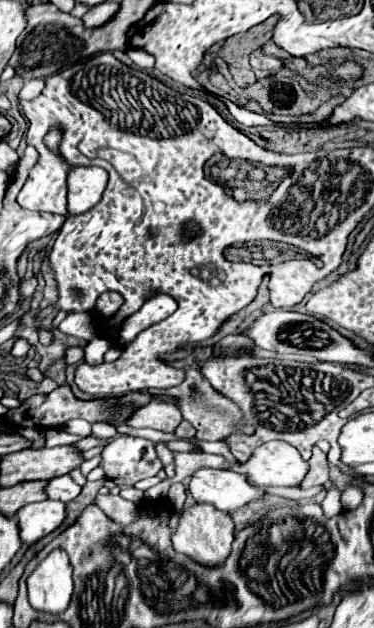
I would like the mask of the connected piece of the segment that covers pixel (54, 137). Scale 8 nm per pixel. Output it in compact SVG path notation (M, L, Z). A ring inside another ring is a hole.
M52 127L52 129L46 133L46 137L44 137L44 143L46 143L46 147L48 147L50 151L58 153L58 145L60 145L60 139L62 139L62 131L60 131L58 127Z

